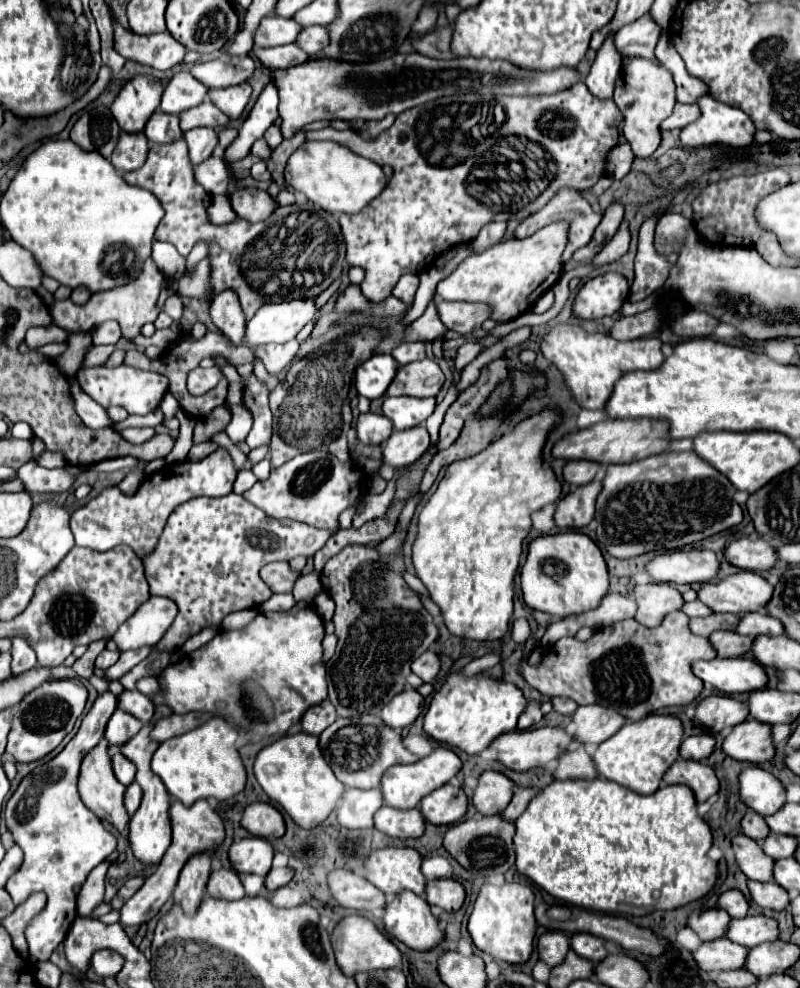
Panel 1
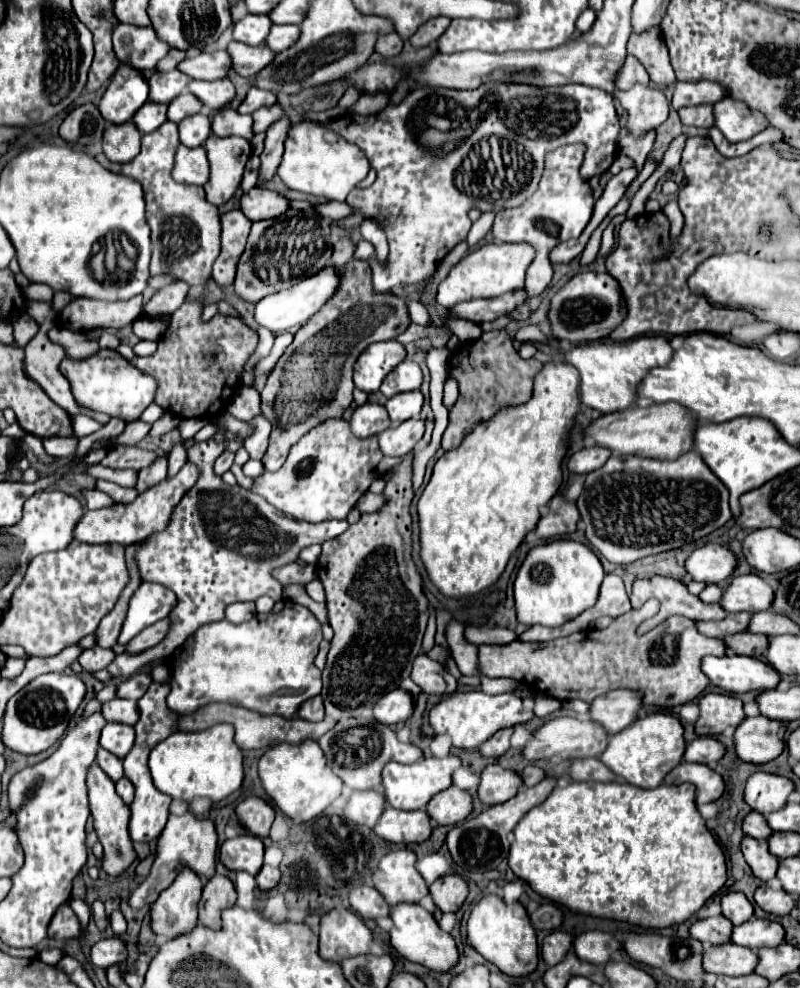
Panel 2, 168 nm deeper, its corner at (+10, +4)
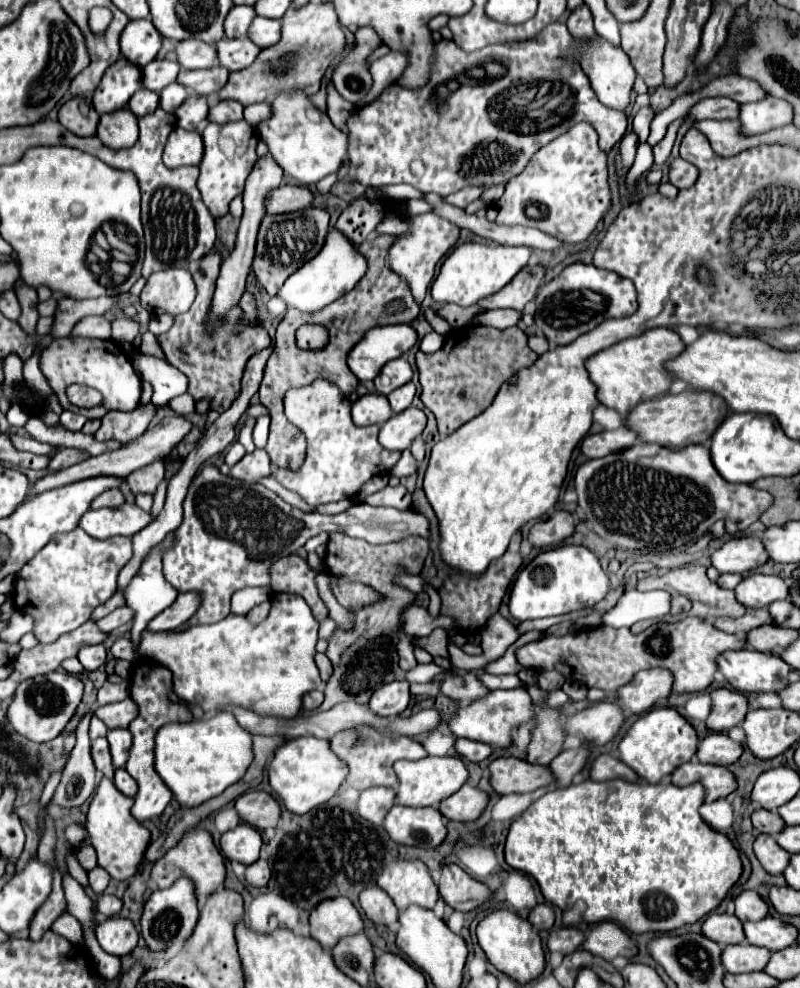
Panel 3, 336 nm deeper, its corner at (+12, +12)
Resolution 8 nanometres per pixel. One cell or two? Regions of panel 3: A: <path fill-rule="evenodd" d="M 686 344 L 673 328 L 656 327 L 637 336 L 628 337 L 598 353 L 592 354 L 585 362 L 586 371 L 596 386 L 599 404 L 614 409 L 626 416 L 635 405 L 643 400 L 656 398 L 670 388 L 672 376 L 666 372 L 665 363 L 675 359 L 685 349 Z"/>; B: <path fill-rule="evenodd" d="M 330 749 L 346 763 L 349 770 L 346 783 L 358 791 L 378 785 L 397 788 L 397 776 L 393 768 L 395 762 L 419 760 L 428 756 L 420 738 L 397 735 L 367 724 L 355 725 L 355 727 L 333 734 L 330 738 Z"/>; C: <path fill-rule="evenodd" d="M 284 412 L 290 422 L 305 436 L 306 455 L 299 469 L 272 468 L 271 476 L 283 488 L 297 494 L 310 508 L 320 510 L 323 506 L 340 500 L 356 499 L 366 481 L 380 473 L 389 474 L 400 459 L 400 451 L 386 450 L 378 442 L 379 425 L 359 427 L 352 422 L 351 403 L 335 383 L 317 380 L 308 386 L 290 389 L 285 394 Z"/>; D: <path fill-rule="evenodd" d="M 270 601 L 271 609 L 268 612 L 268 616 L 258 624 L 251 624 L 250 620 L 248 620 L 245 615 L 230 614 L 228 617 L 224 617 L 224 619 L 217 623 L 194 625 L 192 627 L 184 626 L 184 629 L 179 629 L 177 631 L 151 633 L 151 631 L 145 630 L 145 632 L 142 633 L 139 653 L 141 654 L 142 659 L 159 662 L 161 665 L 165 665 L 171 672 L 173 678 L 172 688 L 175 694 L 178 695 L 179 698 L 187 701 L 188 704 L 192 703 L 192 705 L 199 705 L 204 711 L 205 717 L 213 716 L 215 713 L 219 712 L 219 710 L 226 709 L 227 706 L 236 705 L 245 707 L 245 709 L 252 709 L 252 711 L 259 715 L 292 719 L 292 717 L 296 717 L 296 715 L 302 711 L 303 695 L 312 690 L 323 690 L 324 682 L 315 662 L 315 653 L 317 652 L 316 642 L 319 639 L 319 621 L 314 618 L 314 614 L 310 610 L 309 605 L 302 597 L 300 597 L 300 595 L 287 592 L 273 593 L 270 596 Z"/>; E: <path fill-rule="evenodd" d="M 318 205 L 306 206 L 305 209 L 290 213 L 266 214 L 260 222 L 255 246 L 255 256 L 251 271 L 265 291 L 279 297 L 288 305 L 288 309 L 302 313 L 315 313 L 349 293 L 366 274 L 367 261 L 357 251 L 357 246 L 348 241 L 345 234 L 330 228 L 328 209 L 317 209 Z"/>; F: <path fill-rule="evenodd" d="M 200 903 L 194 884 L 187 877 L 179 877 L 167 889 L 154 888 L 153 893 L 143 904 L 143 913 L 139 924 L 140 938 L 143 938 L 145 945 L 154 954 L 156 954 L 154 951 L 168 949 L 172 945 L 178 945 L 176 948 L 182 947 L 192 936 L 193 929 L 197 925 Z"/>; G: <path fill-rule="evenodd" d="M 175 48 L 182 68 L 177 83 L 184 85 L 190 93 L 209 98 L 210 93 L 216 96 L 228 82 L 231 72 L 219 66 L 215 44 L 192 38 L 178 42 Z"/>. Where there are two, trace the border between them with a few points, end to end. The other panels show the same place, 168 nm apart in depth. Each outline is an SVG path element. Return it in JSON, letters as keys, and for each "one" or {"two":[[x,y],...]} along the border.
{"A":"one","B":"one","C":"one","D":"one","E":{"two":[[331,229],[327,233],[320,250],[296,270],[277,289],[275,295]]},"F":"one","G":{"two":[[218,66],[200,68],[182,69]]}}

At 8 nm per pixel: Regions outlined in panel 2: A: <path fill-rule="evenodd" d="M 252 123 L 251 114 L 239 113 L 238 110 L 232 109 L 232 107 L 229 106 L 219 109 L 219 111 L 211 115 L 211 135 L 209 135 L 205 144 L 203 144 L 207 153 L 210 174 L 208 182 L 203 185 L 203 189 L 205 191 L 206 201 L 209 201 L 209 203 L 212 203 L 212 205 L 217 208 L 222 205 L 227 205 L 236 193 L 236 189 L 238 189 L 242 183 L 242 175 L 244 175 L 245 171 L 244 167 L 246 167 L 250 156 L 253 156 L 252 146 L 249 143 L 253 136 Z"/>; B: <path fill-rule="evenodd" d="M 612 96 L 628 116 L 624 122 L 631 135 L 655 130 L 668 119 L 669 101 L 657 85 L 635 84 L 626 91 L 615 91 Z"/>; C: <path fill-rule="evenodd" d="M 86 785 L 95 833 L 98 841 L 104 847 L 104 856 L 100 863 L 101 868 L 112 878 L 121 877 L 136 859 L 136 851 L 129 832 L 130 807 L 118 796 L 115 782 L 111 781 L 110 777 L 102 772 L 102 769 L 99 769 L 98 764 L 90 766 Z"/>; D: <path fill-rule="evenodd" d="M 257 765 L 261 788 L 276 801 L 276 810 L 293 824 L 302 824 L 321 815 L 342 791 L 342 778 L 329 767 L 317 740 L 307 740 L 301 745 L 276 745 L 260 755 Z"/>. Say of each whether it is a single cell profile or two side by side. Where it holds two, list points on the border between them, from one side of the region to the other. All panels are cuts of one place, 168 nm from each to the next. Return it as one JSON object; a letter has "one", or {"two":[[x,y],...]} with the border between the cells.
{"A":{"two":[[211,134],[213,133],[218,136],[237,135],[249,141]]},"B":"one","C":"one","D":"one"}

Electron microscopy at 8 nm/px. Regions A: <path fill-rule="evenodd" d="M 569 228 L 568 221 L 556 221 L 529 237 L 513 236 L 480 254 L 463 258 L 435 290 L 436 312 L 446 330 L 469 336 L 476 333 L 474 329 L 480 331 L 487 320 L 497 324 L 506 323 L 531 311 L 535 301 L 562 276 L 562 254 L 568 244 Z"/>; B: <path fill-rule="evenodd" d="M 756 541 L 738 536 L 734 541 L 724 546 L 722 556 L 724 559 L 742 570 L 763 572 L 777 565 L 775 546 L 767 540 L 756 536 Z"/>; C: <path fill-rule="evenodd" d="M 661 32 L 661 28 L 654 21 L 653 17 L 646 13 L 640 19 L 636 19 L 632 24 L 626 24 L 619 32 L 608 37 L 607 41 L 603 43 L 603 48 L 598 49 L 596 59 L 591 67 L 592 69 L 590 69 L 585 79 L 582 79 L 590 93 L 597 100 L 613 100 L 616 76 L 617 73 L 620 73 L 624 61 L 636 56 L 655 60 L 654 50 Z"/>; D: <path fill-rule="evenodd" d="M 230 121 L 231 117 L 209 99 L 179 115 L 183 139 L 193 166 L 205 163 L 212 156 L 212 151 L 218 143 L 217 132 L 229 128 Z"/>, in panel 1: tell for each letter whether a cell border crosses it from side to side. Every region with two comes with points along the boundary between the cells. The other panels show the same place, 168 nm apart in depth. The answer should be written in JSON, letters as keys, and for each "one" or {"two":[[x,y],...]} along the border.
{"A":{"two":[[436,297],[445,300],[483,302],[488,308],[489,319]]},"B":"one","C":{"two":[[613,36],[612,41],[615,49],[623,61]]},"D":{"two":[[217,131],[214,128],[200,126],[183,132]]}}

